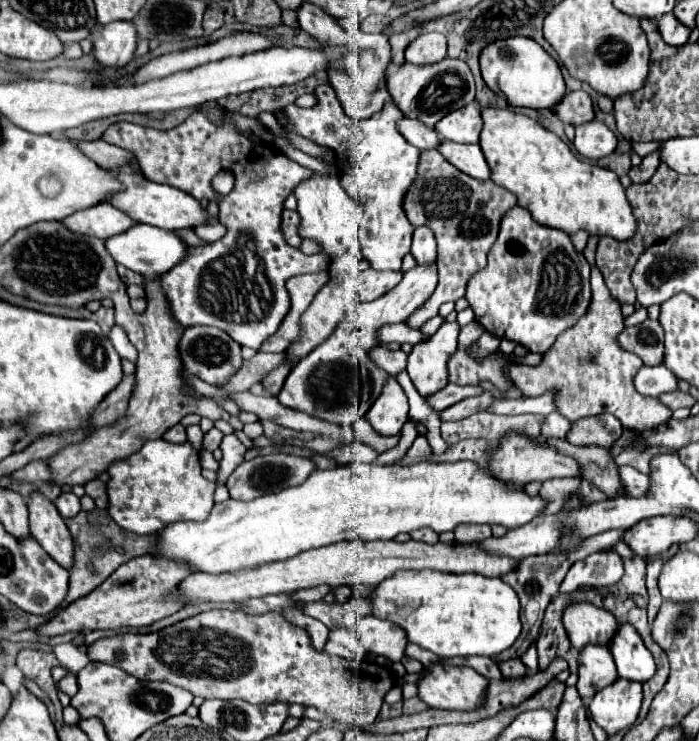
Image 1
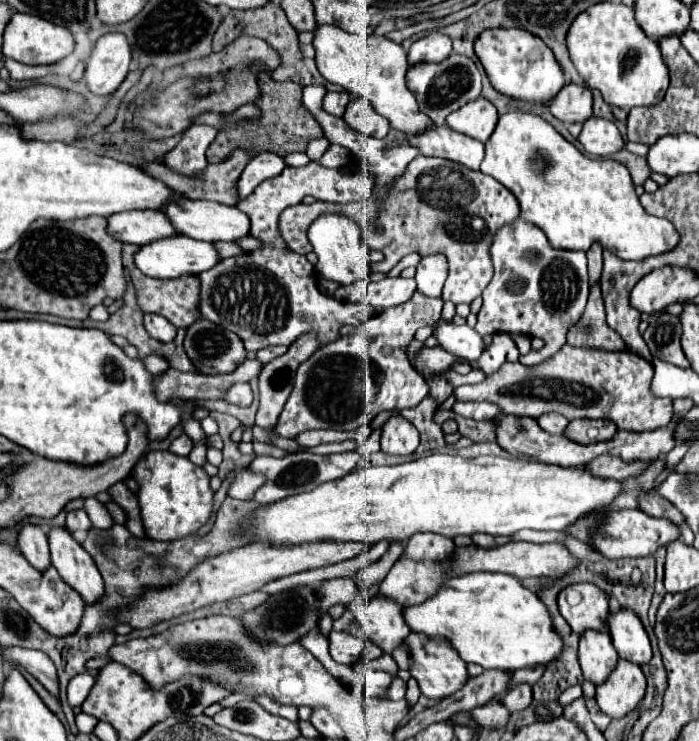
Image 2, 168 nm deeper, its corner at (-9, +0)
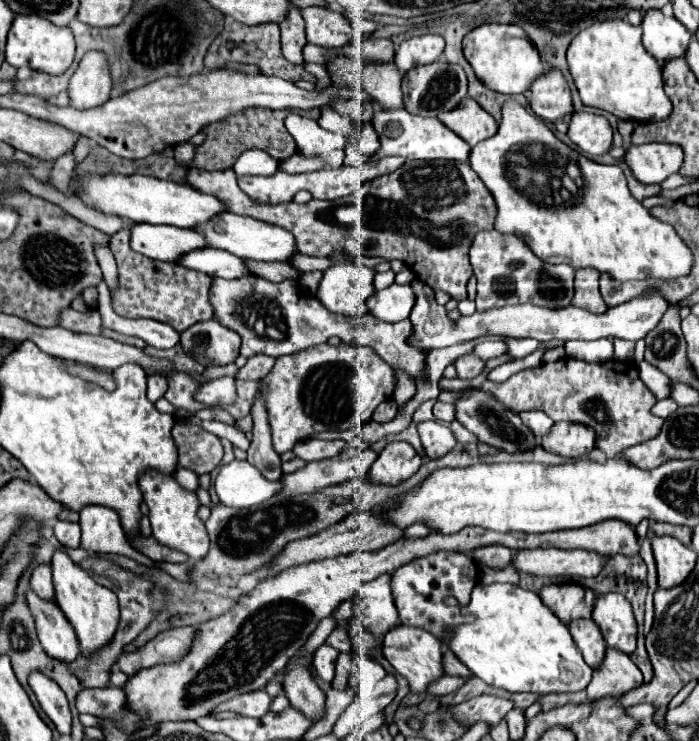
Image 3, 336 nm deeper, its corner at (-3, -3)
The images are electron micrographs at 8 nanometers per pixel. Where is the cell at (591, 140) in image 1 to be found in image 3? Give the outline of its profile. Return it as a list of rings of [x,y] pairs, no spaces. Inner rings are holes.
[[[574,112],[568,138],[590,156],[606,154],[612,148],[612,126],[604,116],[590,112]]]

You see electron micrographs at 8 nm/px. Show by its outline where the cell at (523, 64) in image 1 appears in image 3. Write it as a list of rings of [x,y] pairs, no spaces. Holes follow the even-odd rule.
[[[514,24],[478,26],[464,38],[462,48],[480,82],[500,94],[524,94],[532,86],[532,80],[538,80],[544,74],[544,64],[536,46],[528,40],[526,32]]]

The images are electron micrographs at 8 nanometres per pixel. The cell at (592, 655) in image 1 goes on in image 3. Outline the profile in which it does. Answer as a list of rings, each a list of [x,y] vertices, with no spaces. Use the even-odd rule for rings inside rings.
[[[574,620],[570,628],[570,634],[574,638],[574,644],[578,646],[580,654],[584,656],[584,662],[594,670],[600,668],[606,652],[606,642],[600,634],[600,628],[596,628],[594,620]]]

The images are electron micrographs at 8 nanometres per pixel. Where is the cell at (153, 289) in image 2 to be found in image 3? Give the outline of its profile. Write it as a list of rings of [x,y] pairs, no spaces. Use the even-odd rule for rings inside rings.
[[[128,228],[116,232],[110,240],[110,250],[118,264],[118,292],[112,294],[112,308],[124,318],[152,318],[172,326],[176,332],[184,332],[196,322],[212,318],[212,306],[208,302],[208,288],[212,278],[204,272],[194,272],[172,262],[154,262],[130,248]]]

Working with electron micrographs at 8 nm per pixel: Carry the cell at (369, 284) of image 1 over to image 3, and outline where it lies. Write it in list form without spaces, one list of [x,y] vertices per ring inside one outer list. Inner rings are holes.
[[[392,284],[384,290],[378,290],[368,300],[368,310],[384,322],[398,322],[410,316],[414,306],[414,292],[410,284]]]

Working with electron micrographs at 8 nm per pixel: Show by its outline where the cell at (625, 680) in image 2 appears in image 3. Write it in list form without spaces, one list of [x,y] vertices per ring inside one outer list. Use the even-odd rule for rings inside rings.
[[[608,648],[604,662],[594,672],[586,692],[588,692],[588,700],[596,702],[608,696],[620,698],[622,694],[626,694],[636,686],[642,686],[642,672],[636,668],[630,656],[614,648]]]

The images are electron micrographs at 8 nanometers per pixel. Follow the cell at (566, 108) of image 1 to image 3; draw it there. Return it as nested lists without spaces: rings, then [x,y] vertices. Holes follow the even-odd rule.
[[[552,68],[544,76],[540,76],[532,88],[532,98],[530,106],[536,116],[548,122],[562,120],[564,116],[574,114],[574,104],[572,104],[572,94],[568,88],[568,82],[564,80],[562,72]]]

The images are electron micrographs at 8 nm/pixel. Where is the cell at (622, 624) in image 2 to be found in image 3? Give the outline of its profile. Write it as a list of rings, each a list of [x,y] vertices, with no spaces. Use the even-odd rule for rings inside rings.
[[[622,594],[598,596],[592,618],[610,648],[626,654],[632,654],[636,650],[636,620],[632,606]]]

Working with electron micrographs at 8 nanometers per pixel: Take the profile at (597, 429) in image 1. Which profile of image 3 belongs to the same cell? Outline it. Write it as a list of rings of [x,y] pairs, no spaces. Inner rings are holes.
[[[556,422],[548,436],[542,438],[542,448],[568,458],[582,458],[596,446],[596,432],[584,424]]]

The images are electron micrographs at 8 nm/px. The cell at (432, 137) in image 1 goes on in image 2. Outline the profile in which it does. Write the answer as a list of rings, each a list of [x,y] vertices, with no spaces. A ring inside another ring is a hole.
[[[318,25],[314,37],[314,49],[316,49],[316,67],[322,73],[322,77],[330,83],[342,85],[352,95],[368,99],[370,105],[390,121],[392,129],[414,135],[432,127],[432,121],[424,113],[420,113],[414,95],[406,87],[404,77],[408,71],[408,63],[402,45],[388,41],[384,37],[376,37],[376,47],[372,47],[358,35],[346,33],[330,25]]]

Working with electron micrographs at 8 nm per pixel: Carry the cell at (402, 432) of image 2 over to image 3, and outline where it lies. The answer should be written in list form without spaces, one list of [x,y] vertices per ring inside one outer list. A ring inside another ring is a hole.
[[[388,442],[370,468],[368,480],[398,484],[410,478],[422,464],[422,458],[408,442]]]

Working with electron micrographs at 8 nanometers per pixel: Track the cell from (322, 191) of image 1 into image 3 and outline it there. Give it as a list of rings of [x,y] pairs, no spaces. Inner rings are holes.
[[[334,252],[332,256],[328,256],[332,260],[332,266],[328,270],[324,270],[322,274],[322,280],[318,284],[318,292],[316,296],[320,298],[320,302],[330,310],[330,312],[336,312],[336,314],[344,314],[344,316],[352,316],[352,318],[358,318],[358,316],[364,316],[368,312],[368,306],[366,306],[366,300],[372,296],[374,292],[374,286],[372,286],[372,278],[374,278],[374,272],[366,266],[360,266],[356,262],[352,262],[348,258],[346,252]]]

